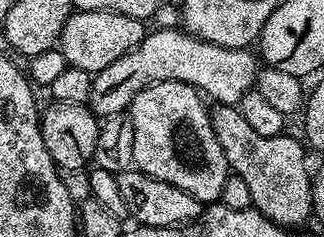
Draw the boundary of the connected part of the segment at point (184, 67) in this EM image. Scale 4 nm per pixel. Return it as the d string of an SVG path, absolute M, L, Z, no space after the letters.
M155 28L152 31L152 34L151 31L144 33L137 48L125 52L121 60L113 60L109 68L101 68L92 77L89 105L100 119L124 113L142 90L158 82L184 82L194 86L212 103L238 107L243 93L252 89L259 77L261 62L250 49L218 46L193 37L182 28Z

